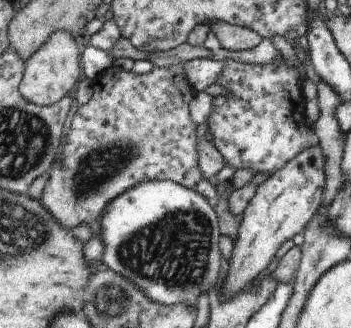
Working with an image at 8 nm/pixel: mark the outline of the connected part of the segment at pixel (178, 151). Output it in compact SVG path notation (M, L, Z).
M183 62L173 67L158 68L155 67L152 72L147 74L134 73L132 71L126 71L123 68L108 68L101 74L98 74L91 83L92 97L83 106L79 106L72 119L69 134L67 136L67 142L64 145L64 165L60 167L55 166L48 171L50 178L44 187L42 196L39 202L47 209L52 218L55 219L63 228L71 230L73 227L82 224L88 224L91 221L101 221L101 215L103 214L106 204L117 195L120 195L123 191L130 189L131 187L137 186L137 183L142 183L150 180L168 180L180 185L185 188L193 189L194 185L203 179L198 162L197 155L200 154L200 141L205 137L203 127L198 127L195 123L192 123L191 117L189 116L190 102L194 99L197 94L195 89L191 86L191 83L187 80L186 74L184 73Z

